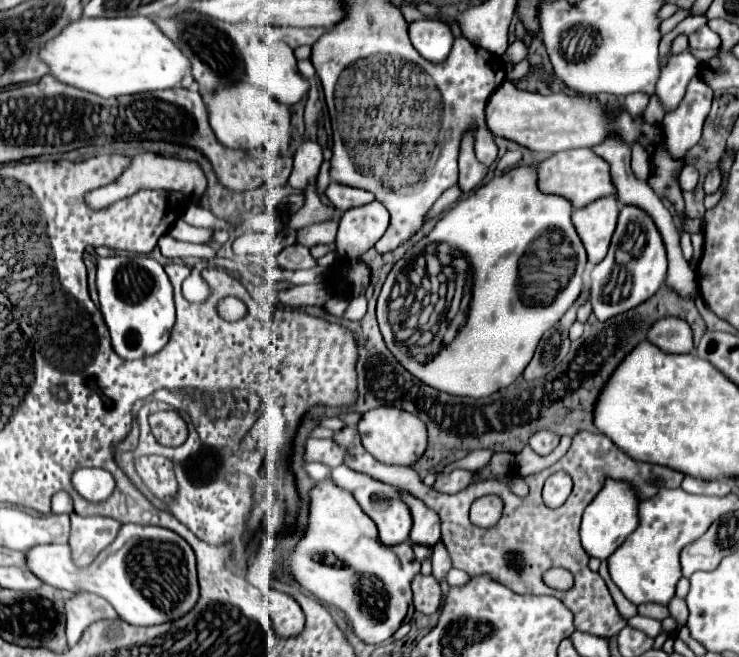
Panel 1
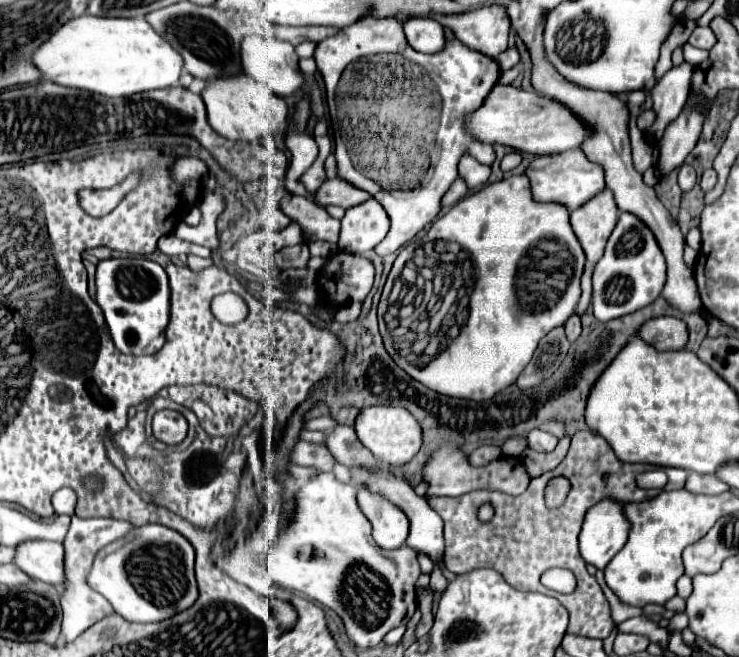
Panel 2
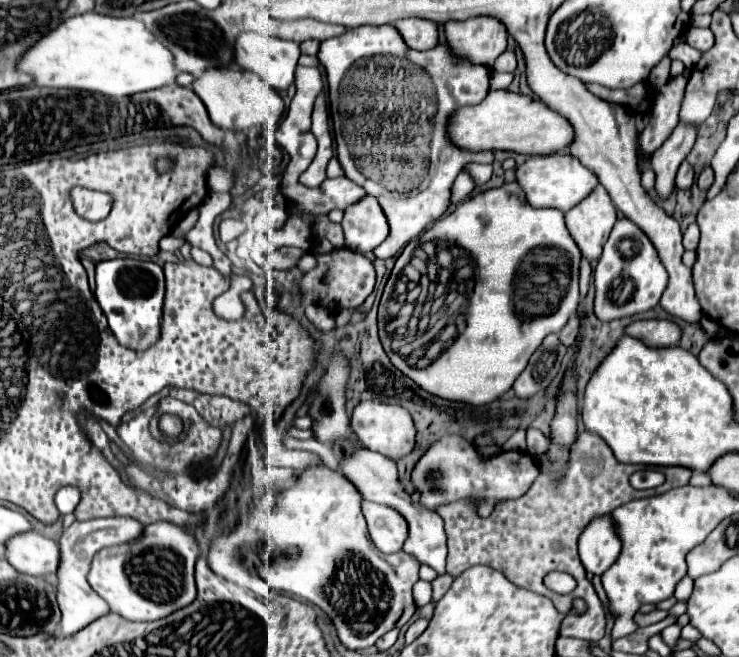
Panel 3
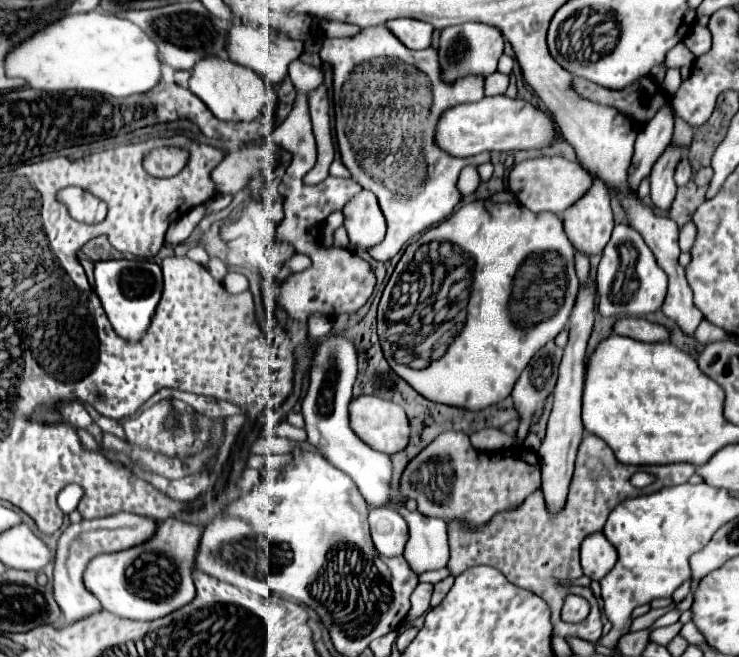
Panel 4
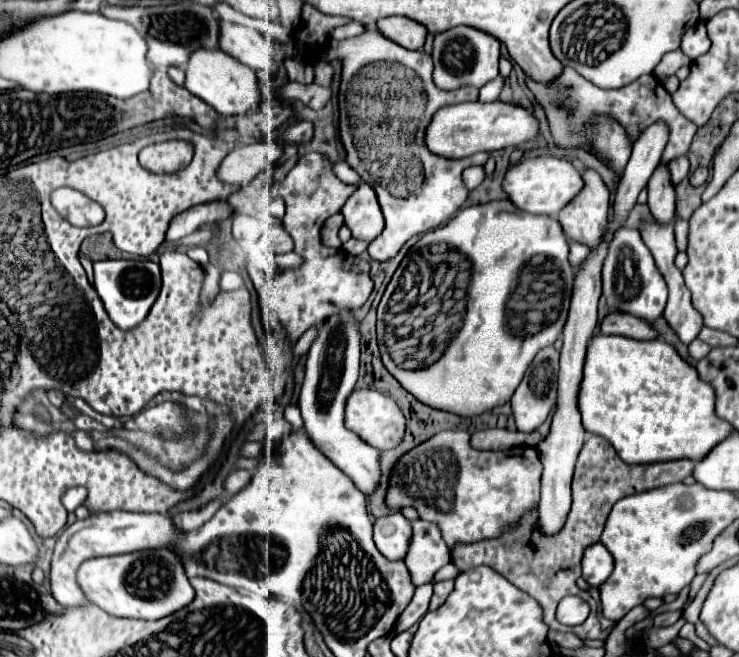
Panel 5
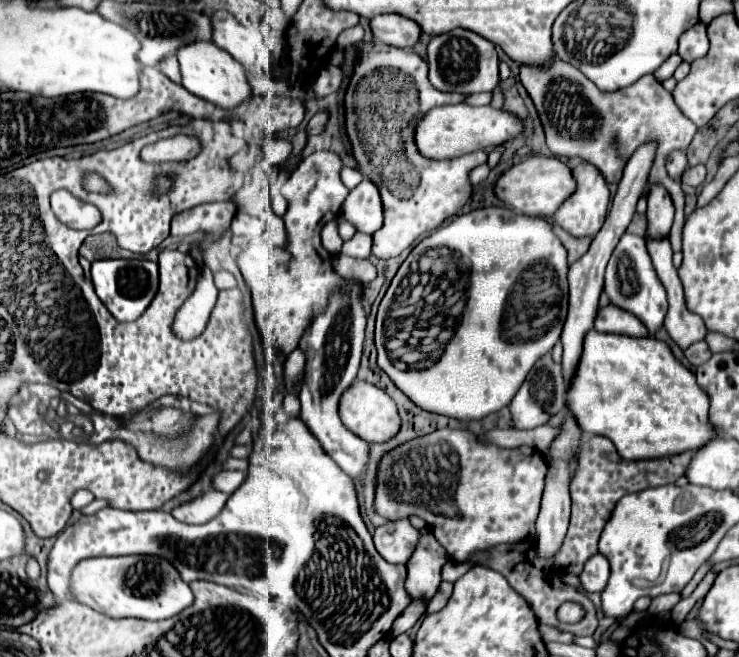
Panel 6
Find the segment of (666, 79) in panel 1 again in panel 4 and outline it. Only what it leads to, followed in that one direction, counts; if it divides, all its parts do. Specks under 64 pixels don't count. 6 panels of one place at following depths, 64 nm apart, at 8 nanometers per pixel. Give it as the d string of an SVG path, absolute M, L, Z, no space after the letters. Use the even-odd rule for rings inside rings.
M664 106L640 132L634 144L634 156L628 170L628 188L634 194L644 178L650 176L652 166L668 148L674 132L672 106Z

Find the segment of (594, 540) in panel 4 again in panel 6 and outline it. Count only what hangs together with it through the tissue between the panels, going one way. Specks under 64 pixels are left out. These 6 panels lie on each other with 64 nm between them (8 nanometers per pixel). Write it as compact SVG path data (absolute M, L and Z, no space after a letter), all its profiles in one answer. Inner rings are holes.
M596 554L584 566L584 570L580 574L580 584L582 584L584 592L602 592L608 584L608 576L610 576L608 562L604 560L604 556Z

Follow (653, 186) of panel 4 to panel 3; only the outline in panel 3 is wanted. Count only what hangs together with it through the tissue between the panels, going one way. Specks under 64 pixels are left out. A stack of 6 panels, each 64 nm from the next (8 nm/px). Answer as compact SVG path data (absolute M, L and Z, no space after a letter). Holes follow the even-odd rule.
M680 122L676 126L676 132L662 144L660 150L650 160L650 168L656 172L656 194L658 198L666 200L674 190L674 176L682 160L688 156L696 140L696 126Z

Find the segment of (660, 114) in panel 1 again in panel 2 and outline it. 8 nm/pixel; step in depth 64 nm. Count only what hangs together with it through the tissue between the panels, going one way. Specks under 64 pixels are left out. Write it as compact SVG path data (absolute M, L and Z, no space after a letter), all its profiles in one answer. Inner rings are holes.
M644 110L644 112L640 112L640 114L638 114L636 124L638 124L638 128L640 128L642 132L646 132L646 130L654 124L654 120L656 120L656 114L654 114L652 110Z

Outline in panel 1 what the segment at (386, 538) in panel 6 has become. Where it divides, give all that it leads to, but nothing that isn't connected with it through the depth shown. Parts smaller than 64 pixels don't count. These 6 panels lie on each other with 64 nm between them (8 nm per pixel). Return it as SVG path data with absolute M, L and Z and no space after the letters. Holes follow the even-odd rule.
M338 466L332 470L330 478L340 486L340 488L346 488L354 494L356 502L360 504L360 508L374 520L376 528L378 528L378 538L382 544L388 544L388 546L396 546L396 544L402 544L408 540L408 534L410 534L410 528L412 528L412 516L408 512L408 508L404 508L404 502L400 500L398 492L384 484L384 482L378 482L370 476L364 476L364 474L358 474L354 470L350 470L348 466Z

